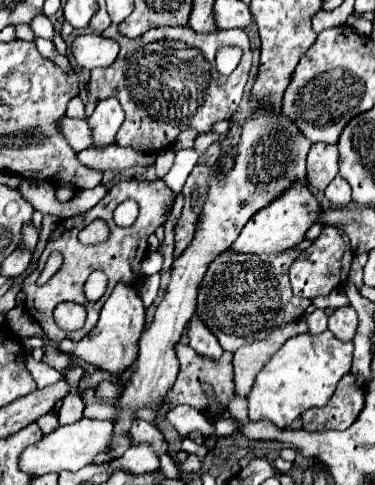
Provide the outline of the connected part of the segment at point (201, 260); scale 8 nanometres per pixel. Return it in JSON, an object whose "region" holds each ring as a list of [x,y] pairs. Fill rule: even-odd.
{"region":[[[257,108],[251,120],[247,120],[247,124],[243,126],[241,140],[237,144],[239,156],[235,158],[235,168],[221,180],[215,168],[215,174],[209,182],[209,198],[203,206],[195,240],[193,244],[189,244],[183,256],[177,262],[173,262],[167,296],[157,306],[153,324],[147,328],[147,332],[143,332],[139,340],[139,356],[133,366],[135,372],[131,376],[129,386],[121,394],[121,400],[115,404],[117,408],[121,408],[121,414],[115,418],[115,432],[127,432],[127,424],[131,424],[131,420],[137,418],[133,410],[159,410],[159,400],[163,400],[163,392],[171,388],[171,382],[175,382],[175,376],[179,372],[179,362],[173,352],[173,346],[179,342],[183,328],[195,314],[197,288],[205,276],[207,264],[215,258],[217,252],[227,250],[235,242],[247,220],[259,208],[263,208],[275,196],[279,196],[279,192],[283,192],[283,188],[287,188],[291,180],[305,182],[305,158],[309,146],[311,142],[299,136],[299,132],[291,128],[291,122],[281,114],[267,116]]]}

